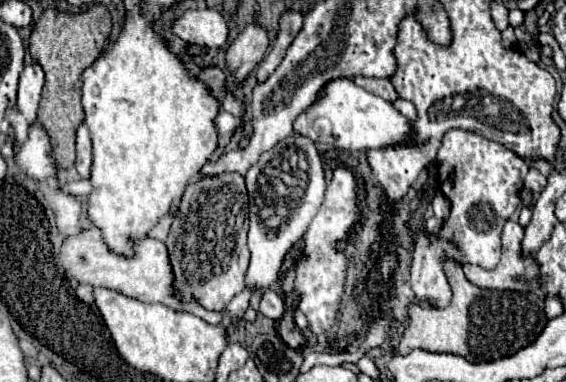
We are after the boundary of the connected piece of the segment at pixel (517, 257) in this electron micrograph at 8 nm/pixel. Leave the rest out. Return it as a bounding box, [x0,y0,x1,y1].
[463,221,539,293]

